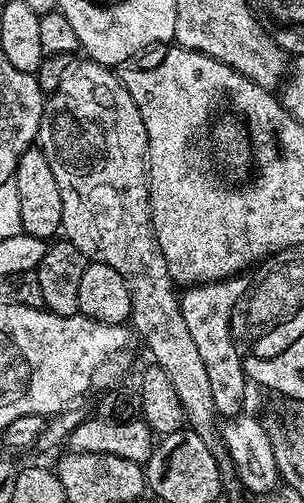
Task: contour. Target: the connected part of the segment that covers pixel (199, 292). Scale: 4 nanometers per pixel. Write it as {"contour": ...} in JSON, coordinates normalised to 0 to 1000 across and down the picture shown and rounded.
{"contour":[[[773,549],[730,561],[678,561],[664,569],[632,569],[602,575],[592,584],[605,644],[618,644],[632,684],[645,684],[658,710],[671,716],[671,734],[684,740],[707,825],[743,835],[799,821],[806,807],[796,805],[809,799],[816,757],[796,732],[799,706],[783,704],[786,690],[773,672],[757,666],[757,630],[783,598],[806,588],[822,563],[819,551]]]}

